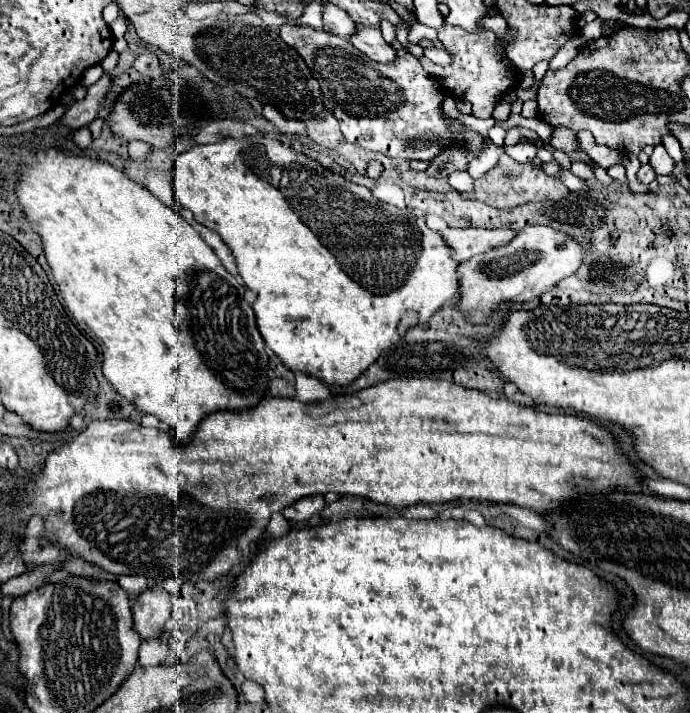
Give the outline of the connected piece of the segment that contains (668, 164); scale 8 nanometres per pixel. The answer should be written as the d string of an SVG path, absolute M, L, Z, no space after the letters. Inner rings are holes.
M658 144L654 148L652 156L649 158L649 164L652 164L656 174L670 174L674 168L674 160L668 156L668 152L662 144Z

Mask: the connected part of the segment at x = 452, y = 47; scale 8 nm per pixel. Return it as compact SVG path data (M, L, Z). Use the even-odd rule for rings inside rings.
M444 24L438 30L438 40L442 46L452 54L450 66L436 66L428 58L420 56L422 68L440 82L440 86L454 98L468 100L472 104L472 114L476 118L490 118L496 104L502 100L502 96L514 88L514 78L518 76L518 68L510 62L506 56L506 45L515 36L515 30L508 27L505 36L505 45L498 50L494 44L498 36L492 31L480 31L470 34L464 28Z

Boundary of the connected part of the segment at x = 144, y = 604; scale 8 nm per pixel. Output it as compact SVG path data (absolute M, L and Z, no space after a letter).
M152 586L144 590L134 606L134 630L140 634L140 638L158 638L164 632L164 624L170 618L170 594L162 586Z

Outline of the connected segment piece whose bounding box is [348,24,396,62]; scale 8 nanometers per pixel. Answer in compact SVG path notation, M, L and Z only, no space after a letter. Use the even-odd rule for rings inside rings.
M358 24L356 26L356 34L352 34L348 38L348 42L358 48L360 52L364 52L370 60L376 62L392 62L396 58L396 52L392 50L392 46L382 38L378 28L368 28Z

